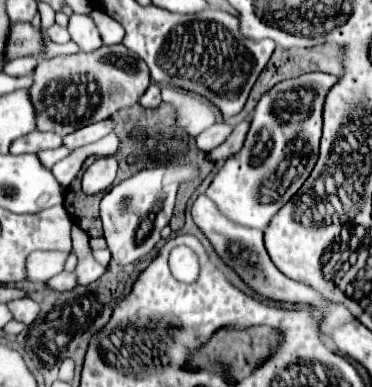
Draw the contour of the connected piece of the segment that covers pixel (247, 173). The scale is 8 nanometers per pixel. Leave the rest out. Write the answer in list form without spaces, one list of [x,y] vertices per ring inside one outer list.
[[[314,71],[314,73],[304,73],[300,77],[294,77],[294,79],[280,81],[260,97],[260,101],[254,107],[250,129],[248,129],[242,149],[230,159],[226,159],[226,163],[214,175],[212,183],[206,189],[206,195],[216,203],[222,215],[226,215],[230,221],[238,225],[264,229],[270,223],[270,219],[278,213],[278,209],[292,199],[292,195],[302,187],[302,183],[308,179],[310,171],[316,165],[318,141],[322,135],[324,99],[336,83],[338,83],[338,77]]]

